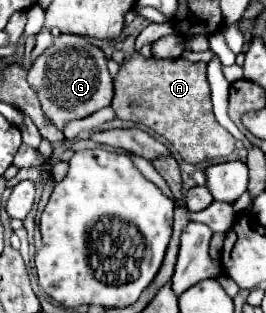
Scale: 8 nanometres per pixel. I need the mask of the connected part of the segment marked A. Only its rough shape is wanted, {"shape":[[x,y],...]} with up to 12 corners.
{"shape":[[205,62],[119,68],[117,118],[165,136],[187,164],[225,158]]}

